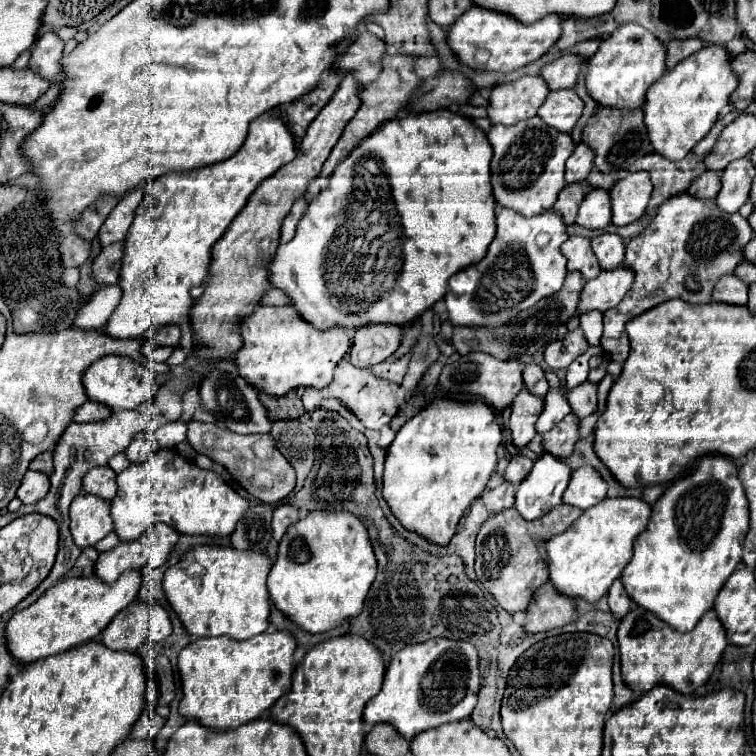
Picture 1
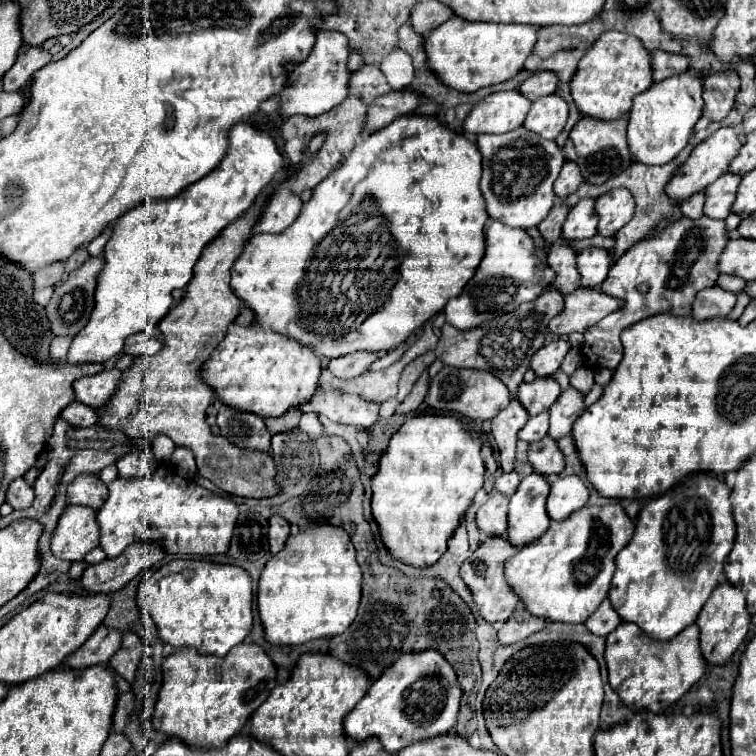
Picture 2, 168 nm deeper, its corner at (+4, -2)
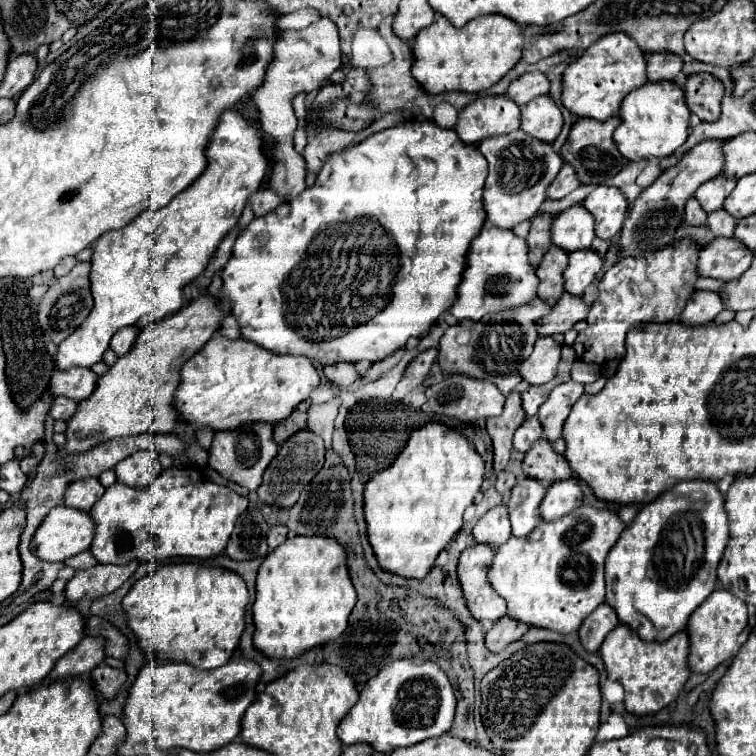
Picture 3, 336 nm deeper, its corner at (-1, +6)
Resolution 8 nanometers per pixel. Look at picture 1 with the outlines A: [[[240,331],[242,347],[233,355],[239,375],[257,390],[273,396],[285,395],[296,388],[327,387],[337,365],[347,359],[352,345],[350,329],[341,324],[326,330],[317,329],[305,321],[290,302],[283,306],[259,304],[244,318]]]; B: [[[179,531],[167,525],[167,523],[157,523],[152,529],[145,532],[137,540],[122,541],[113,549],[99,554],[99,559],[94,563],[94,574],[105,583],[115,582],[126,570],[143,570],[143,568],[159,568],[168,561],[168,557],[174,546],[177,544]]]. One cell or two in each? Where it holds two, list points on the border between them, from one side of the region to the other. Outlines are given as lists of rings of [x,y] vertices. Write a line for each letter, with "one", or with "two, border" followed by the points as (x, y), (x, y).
A: one
B: one

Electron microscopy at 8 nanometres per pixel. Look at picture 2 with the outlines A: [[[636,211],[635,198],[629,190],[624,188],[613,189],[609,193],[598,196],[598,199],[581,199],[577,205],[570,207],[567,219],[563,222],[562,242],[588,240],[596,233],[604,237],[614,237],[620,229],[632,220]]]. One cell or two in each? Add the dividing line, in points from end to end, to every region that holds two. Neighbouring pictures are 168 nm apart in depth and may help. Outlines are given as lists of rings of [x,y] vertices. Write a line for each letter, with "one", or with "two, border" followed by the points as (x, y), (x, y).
A: two, border (594, 200), (592, 208), (597, 218), (597, 232)

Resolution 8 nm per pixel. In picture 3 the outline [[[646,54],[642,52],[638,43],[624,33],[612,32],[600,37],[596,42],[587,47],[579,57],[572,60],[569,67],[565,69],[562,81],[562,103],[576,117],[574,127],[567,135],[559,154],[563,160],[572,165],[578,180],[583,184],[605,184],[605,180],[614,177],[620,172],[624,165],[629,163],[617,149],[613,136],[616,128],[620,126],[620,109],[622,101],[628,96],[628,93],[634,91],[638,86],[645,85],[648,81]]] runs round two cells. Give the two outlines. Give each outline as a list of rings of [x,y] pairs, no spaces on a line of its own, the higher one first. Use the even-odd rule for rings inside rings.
[[[612,32],[587,47],[565,69],[562,81],[562,103],[574,117],[605,121],[620,115],[622,101],[628,93],[648,81],[646,54],[638,43],[624,33]]]
[[[614,116],[605,121],[576,117],[574,127],[569,131],[568,139],[565,139],[559,154],[565,162],[572,165],[581,183],[605,184],[605,180],[614,177],[624,168],[624,165],[629,163],[629,160],[625,159],[617,149],[613,139],[614,131],[621,123],[620,116]]]

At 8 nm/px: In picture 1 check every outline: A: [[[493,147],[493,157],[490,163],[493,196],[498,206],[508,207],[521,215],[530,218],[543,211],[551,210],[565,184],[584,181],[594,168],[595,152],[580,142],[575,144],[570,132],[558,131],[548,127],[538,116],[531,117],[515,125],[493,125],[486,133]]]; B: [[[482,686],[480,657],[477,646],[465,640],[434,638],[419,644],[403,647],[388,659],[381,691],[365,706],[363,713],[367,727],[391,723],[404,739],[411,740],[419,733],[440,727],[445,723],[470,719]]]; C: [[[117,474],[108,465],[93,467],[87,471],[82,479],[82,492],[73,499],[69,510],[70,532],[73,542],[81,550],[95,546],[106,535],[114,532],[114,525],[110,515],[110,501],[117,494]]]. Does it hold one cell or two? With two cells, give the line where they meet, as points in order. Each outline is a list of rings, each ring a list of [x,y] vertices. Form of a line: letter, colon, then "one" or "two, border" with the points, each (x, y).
A: two, border (576, 144), (565, 162), (564, 181), (566, 183)
B: one
C: two, border (82, 492), (96, 494), (109, 502)

